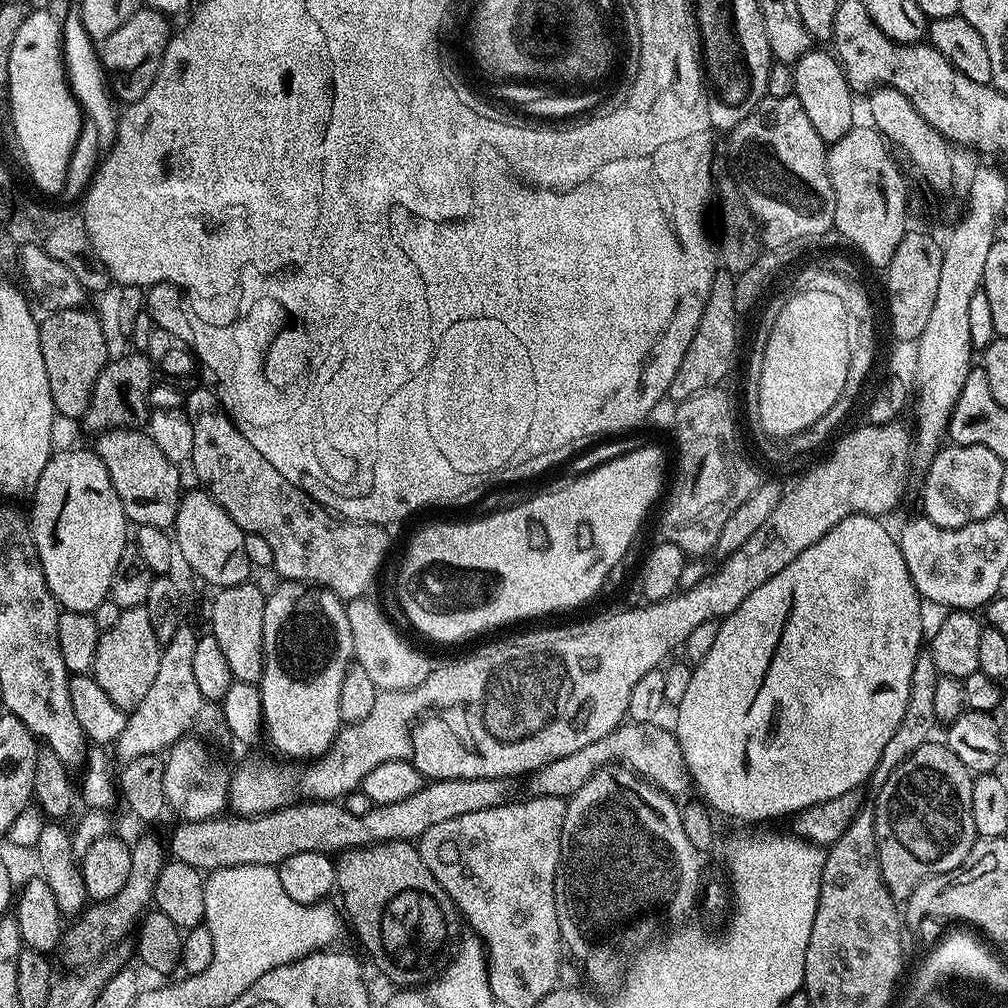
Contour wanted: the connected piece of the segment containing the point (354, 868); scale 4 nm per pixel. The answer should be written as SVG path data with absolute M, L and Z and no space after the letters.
M406 840L367 844L364 848L352 848L349 852L339 853L334 863L335 891L338 896L340 892L347 923L348 920L352 923L361 946L380 967L381 974L393 980L396 986L424 986L437 979L453 959L454 949L462 936L462 917L456 911L456 903L442 890L438 878L426 870L426 862L422 862L419 847Z

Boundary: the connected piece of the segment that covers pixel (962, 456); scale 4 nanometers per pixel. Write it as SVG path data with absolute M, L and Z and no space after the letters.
M949 443L941 447L927 464L920 500L924 503L923 515L927 516L930 522L934 522L939 528L961 528L970 522L997 515L1001 507L999 490L1006 467L1005 461L1000 460L998 454L986 450L986 446Z

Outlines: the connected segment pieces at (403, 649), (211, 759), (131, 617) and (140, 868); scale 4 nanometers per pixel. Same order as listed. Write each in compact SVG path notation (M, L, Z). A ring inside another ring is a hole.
M369 598L350 600L346 604L346 618L350 618L350 634L354 634L354 660L370 674L370 682L382 692L410 690L432 673L433 665L411 644L400 637L401 629L389 619L384 608Z
M189 734L172 745L164 760L164 777L162 786L166 790L166 802L171 811L180 815L184 822L195 822L215 818L229 807L228 782L230 768L227 768L206 745L195 740L195 735Z
M145 607L125 608L118 622L110 630L100 633L98 650L94 650L94 666L91 675L102 686L104 693L122 710L131 710L142 702L158 675L158 658L161 645L151 626L150 614Z
M140 836L131 845L130 874L126 878L126 886L114 894L114 898L101 900L85 907L79 916L75 917L65 927L60 938L58 957L65 964L65 969L79 970L96 963L108 955L113 948L121 943L124 935L131 933L137 927L138 921L146 910L153 907L152 895L154 882L158 882L158 874L162 874L162 866L166 863L166 848L152 836Z

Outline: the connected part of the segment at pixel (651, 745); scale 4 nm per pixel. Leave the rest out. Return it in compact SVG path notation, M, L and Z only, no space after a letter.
M625 722L614 729L606 738L598 738L598 742L590 742L590 746L582 746L582 750L574 750L574 754L566 754L566 758L558 758L535 773L528 784L528 792L534 796L570 797L588 779L599 770L616 764L624 763L633 768L640 776L645 776L656 788L664 791L668 798L677 798L690 792L690 777L686 758L682 758L682 746L676 741L675 731L663 728L653 723L636 724Z

